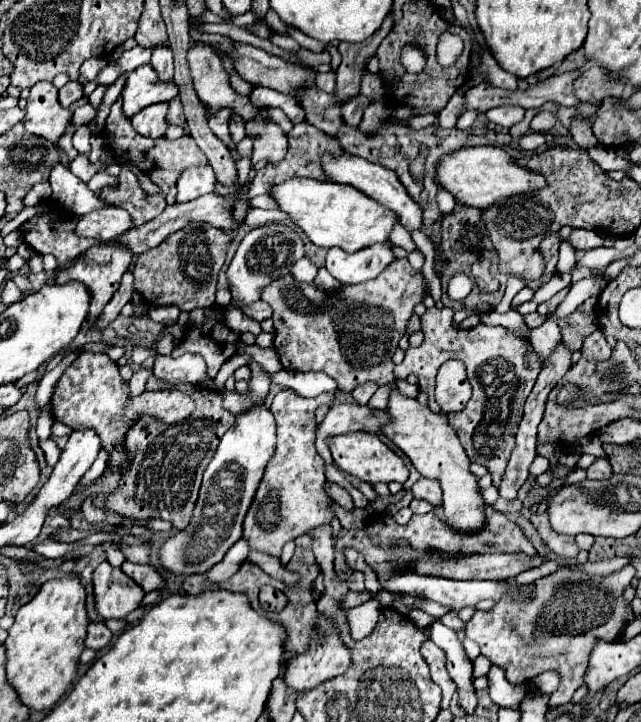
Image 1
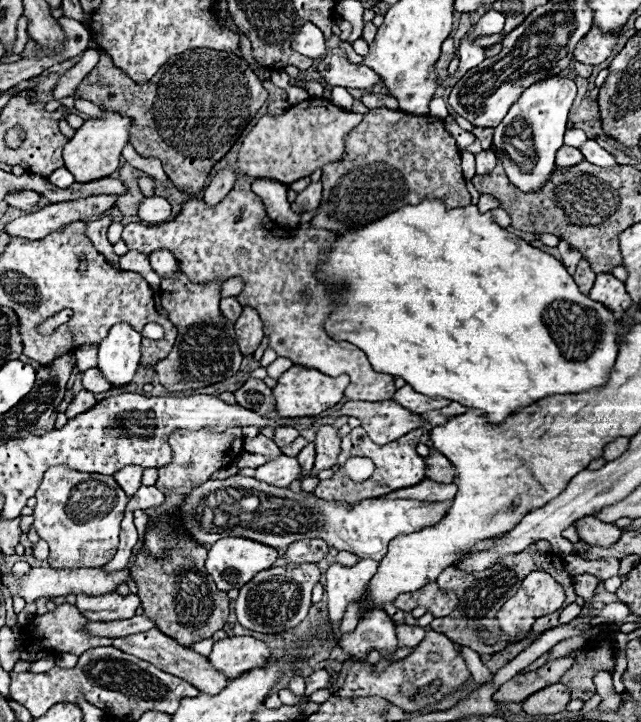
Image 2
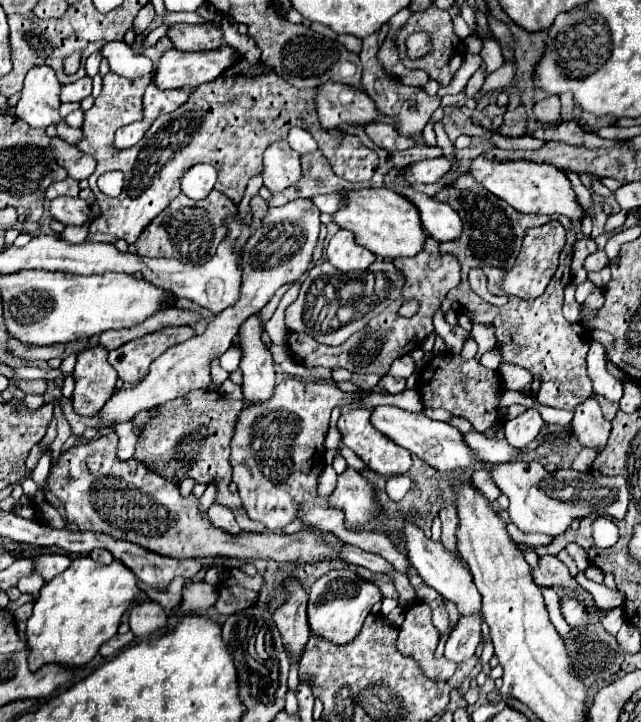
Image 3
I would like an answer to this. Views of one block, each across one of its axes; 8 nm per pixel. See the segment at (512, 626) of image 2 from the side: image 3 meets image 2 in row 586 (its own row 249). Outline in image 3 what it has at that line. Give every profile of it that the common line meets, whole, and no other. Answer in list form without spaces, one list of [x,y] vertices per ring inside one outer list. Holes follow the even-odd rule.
[[[548,222],[548,224],[538,226],[538,228],[528,228],[524,232],[522,248],[516,256],[514,266],[502,276],[500,286],[505,294],[521,299],[535,299],[541,296],[548,286],[550,278],[554,276],[556,268],[558,268],[558,256],[560,256],[564,244],[566,244],[566,234],[562,232],[560,222]]]

